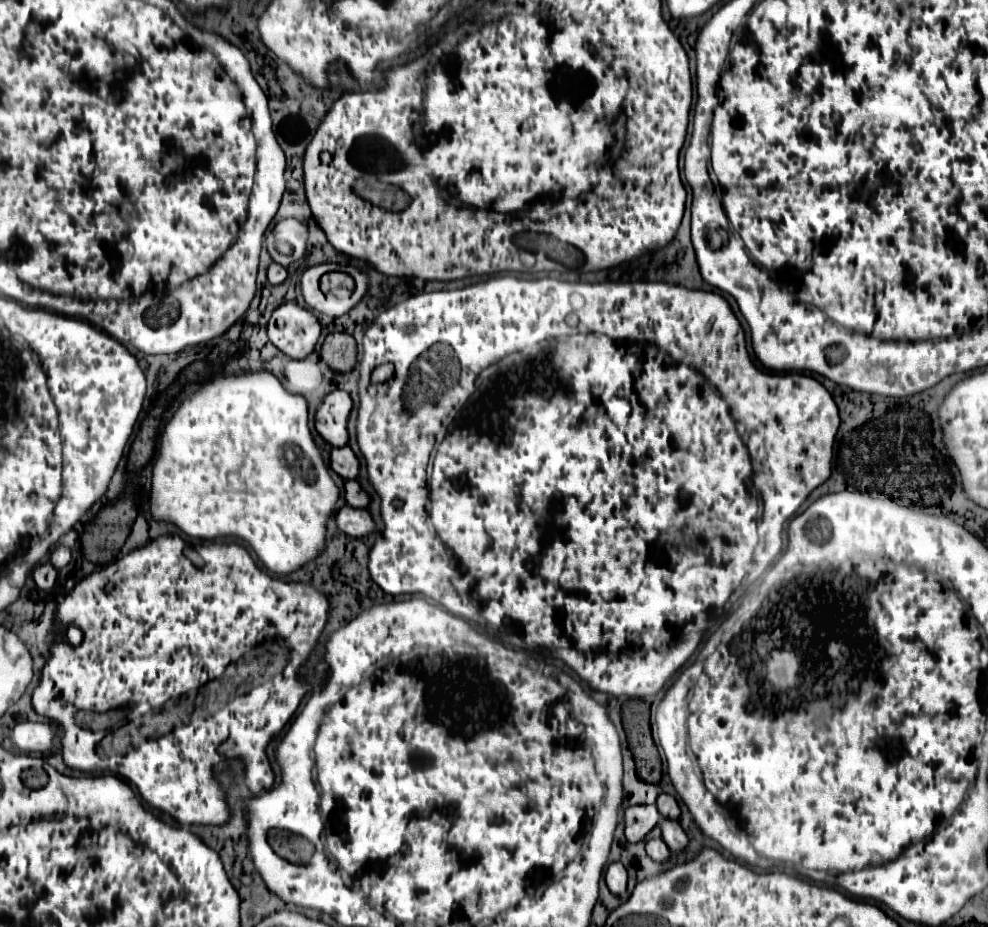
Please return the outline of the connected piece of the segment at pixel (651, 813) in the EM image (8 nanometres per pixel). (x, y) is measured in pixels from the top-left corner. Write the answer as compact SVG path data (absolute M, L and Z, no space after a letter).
M632 806L626 810L624 816L624 832L626 832L626 840L632 844L638 844L646 838L646 834L658 824L660 820L660 812L656 806Z

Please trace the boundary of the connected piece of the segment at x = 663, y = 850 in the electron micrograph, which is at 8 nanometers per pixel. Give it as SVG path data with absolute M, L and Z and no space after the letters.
M650 840L650 842L646 844L646 852L648 852L648 856L650 856L654 862L660 862L660 864L670 858L670 850L668 850L668 846L664 844L664 840Z

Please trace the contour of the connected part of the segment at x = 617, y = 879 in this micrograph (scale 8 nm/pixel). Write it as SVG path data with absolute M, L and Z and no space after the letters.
M614 862L608 866L608 872L606 872L606 884L610 888L610 892L614 896L622 896L626 892L626 886L628 886L628 874L626 874L626 868L620 864L620 862Z

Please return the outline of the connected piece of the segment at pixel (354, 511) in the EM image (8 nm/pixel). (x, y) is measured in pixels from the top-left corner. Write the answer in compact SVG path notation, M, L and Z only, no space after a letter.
M344 506L336 514L336 522L338 522L338 528L352 538L364 538L364 536L376 532L376 524L374 524L368 510L358 510L358 508L352 508L352 506Z

